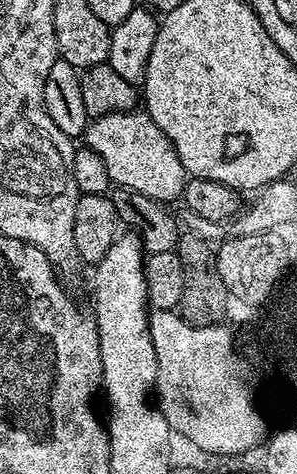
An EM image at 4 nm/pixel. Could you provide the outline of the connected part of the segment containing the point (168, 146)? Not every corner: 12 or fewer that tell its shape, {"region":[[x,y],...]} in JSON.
{"region":[[144,111],[94,117],[84,144],[114,186],[170,203],[187,174]]}

